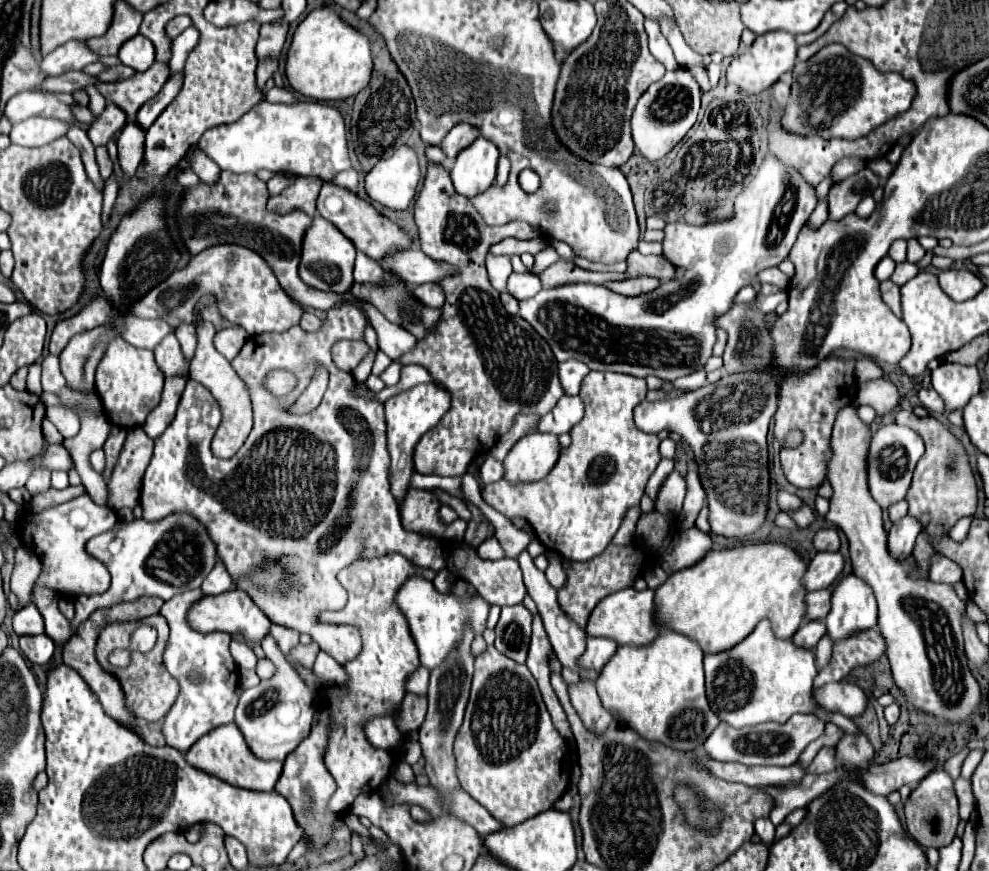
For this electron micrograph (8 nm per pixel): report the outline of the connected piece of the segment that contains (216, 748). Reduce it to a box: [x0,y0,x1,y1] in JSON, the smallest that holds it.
[186,722,282,792]

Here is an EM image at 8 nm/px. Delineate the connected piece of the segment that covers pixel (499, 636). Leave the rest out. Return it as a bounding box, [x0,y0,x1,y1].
[496,606,532,664]

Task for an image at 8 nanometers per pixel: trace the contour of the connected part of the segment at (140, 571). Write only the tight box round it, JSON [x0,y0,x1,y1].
[70,512,218,632]

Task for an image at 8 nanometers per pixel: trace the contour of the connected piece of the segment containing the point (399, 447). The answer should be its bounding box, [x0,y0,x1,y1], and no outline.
[386,384,452,504]

